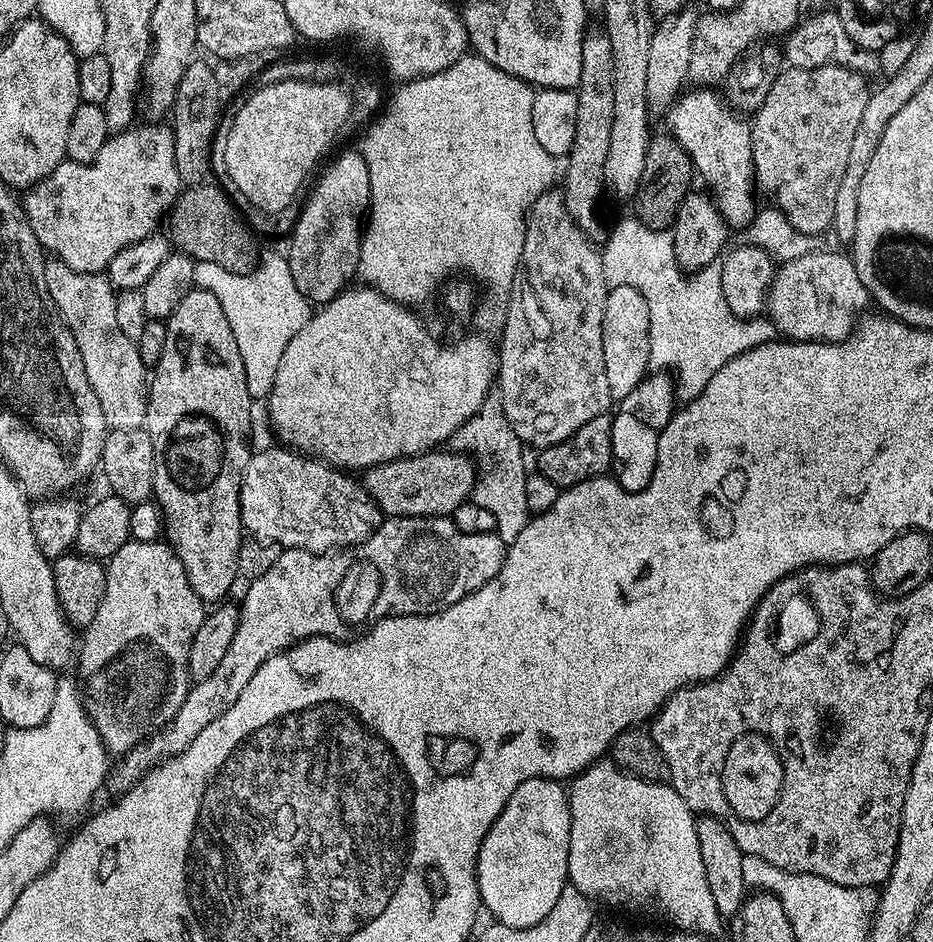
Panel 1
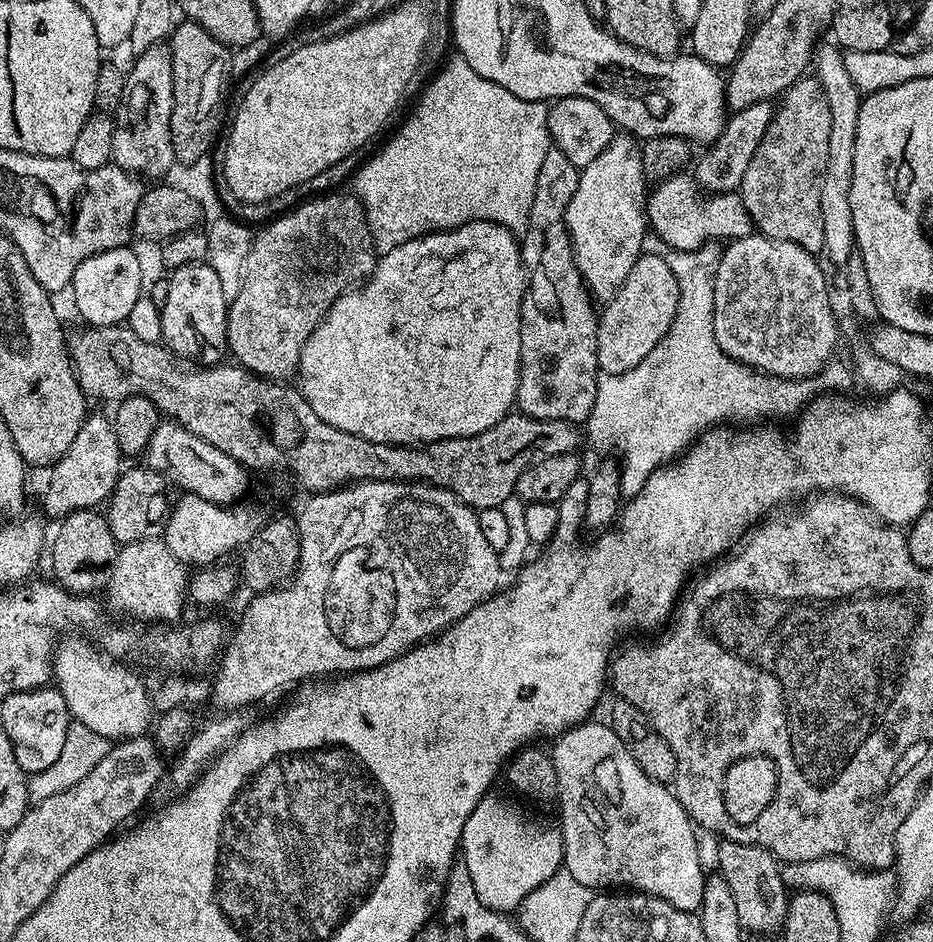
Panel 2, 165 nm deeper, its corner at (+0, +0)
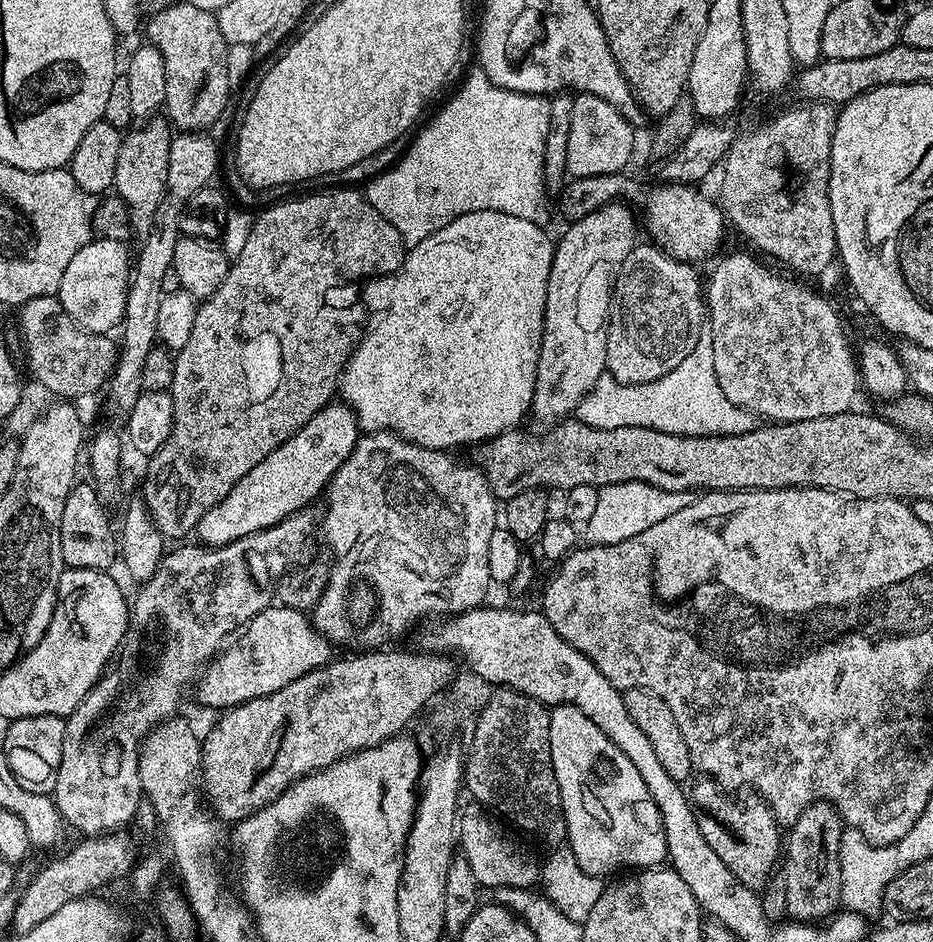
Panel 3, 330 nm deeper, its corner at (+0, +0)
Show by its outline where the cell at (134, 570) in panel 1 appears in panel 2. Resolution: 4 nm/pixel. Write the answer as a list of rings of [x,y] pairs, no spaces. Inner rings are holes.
[[[163,539],[130,542],[116,553],[106,597],[108,596],[114,611],[121,612],[124,616],[133,616],[136,619],[133,621],[159,622],[168,626],[183,617],[180,615],[184,612],[184,604],[186,605],[189,579],[189,569],[178,562],[174,554],[170,554],[170,546],[166,546]]]

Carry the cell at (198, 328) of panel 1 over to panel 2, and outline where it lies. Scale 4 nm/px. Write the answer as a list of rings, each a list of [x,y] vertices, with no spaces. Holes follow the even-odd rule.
[[[207,262],[187,264],[181,268],[171,269],[168,280],[168,293],[160,304],[160,317],[162,318],[162,340],[170,351],[181,358],[191,358],[204,366],[215,366],[221,363],[222,354],[228,352],[228,306],[230,298],[222,290],[222,282],[218,274]]]

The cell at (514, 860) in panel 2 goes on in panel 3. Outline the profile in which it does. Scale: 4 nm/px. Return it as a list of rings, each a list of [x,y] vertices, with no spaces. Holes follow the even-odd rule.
[[[469,803],[469,808],[458,816],[458,848],[473,872],[473,878],[481,889],[532,888],[537,883],[541,865],[516,840],[511,840],[491,815],[479,804]]]

